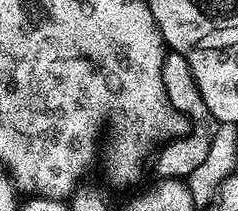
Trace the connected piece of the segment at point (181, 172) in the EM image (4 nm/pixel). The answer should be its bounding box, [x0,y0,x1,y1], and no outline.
[156,51,214,180]

